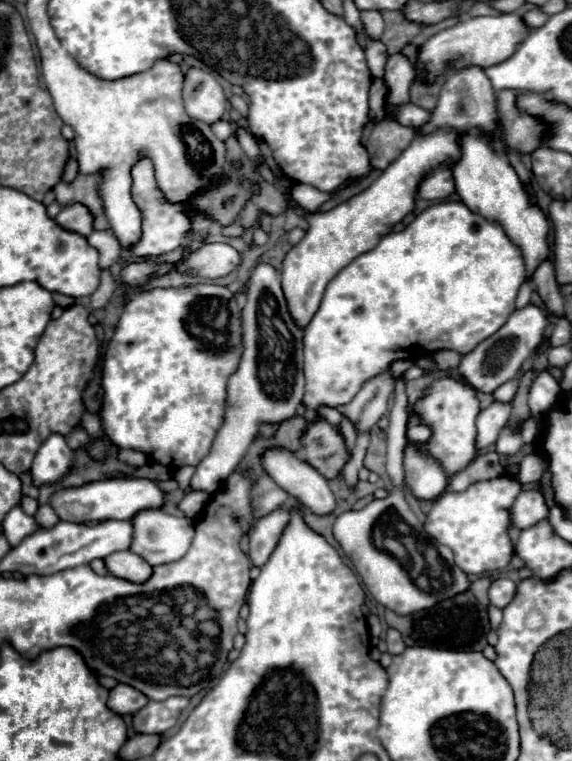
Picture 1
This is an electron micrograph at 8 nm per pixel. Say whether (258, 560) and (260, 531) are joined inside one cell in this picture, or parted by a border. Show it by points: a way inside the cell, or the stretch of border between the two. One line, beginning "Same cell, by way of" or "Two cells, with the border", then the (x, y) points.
Same cell, by way of (254, 546)

